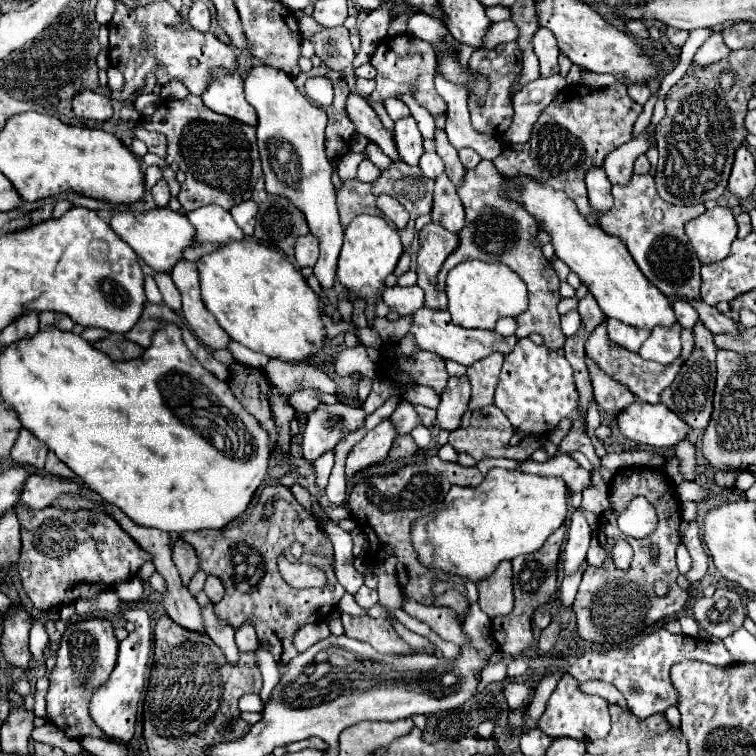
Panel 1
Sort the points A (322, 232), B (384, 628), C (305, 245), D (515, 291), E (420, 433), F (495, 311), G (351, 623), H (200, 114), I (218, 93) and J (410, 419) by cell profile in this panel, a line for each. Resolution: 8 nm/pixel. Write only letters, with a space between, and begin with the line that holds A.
A
B G
C
D F
E
H
I
J

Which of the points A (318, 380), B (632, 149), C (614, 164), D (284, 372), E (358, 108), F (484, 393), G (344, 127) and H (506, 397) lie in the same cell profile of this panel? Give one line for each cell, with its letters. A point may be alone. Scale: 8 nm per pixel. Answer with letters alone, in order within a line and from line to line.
A D
B C
E
F
G
H

